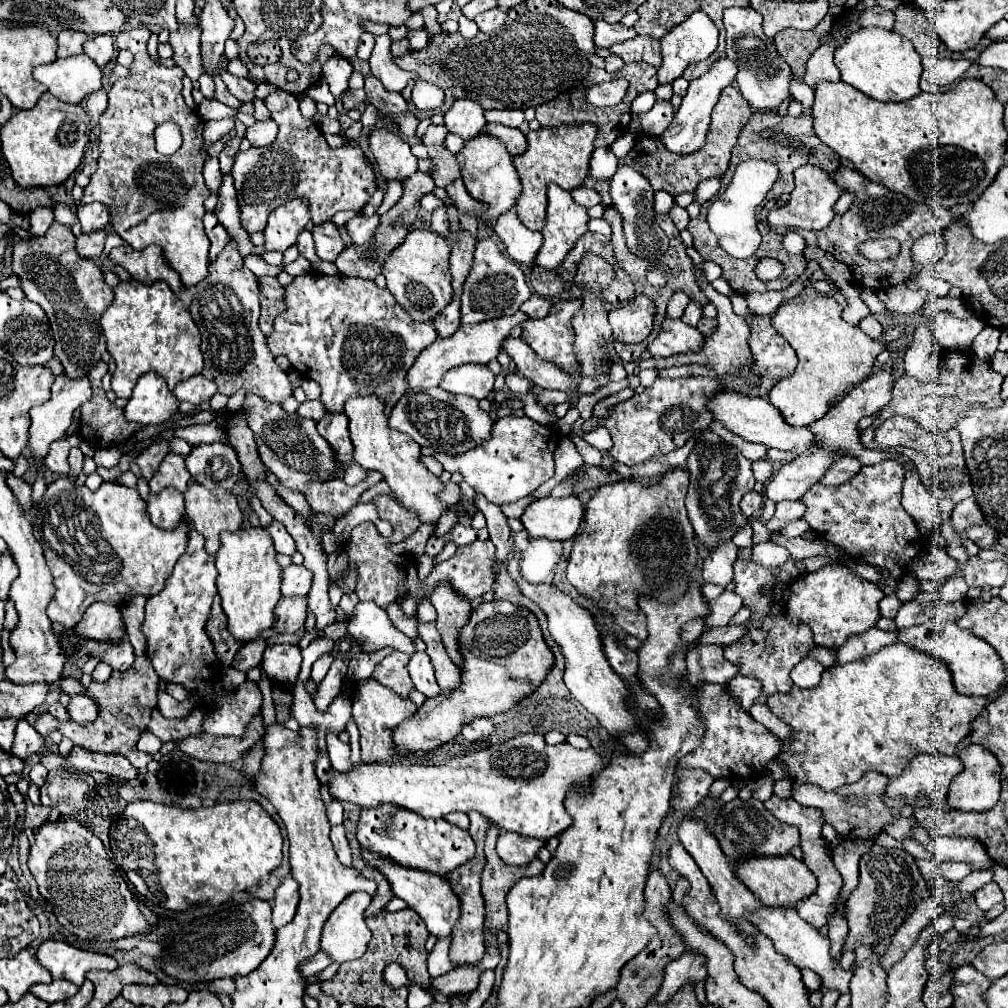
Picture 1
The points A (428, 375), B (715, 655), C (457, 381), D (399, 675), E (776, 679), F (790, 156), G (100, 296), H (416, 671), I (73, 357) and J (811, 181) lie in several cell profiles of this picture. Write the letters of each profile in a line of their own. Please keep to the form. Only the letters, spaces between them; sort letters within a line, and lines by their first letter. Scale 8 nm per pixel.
A
B
C
D
E
F
G I
H
J

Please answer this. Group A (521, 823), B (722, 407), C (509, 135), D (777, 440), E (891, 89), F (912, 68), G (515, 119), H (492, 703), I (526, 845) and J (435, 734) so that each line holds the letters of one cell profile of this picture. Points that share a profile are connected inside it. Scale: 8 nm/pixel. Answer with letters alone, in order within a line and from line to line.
A
B D
C
E F
G
H J
I

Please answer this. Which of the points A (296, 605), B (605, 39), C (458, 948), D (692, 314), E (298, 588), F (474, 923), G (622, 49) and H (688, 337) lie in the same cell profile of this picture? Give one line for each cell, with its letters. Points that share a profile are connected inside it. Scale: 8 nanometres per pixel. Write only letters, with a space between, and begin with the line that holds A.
A
B
C F
D
E
G
H

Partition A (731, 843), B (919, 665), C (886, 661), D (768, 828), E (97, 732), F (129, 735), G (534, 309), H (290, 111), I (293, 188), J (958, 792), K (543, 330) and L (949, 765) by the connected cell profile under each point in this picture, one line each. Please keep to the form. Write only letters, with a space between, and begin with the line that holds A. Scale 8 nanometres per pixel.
A D
B C
E F
G
H I
J
K
L

